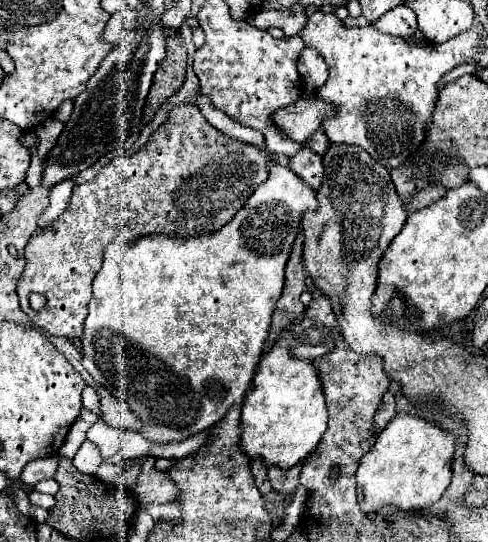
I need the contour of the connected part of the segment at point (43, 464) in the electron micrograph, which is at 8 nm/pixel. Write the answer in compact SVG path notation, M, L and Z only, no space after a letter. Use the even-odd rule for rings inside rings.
M47 456L47 458L33 460L33 462L29 462L29 464L23 468L21 480L23 480L25 484L35 486L37 482L41 482L41 480L45 480L45 478L53 478L55 472L57 472L57 464L59 464L59 458L57 458L57 456Z

